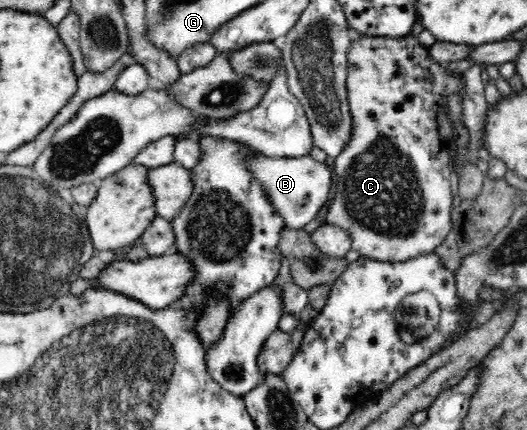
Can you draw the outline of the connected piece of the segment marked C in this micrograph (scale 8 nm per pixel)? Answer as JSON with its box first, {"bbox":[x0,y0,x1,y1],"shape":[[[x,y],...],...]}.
{"bbox":[321,36,463,262],"shape":[[[362,36],[360,39],[353,40],[349,51],[347,51],[347,79],[345,79],[346,83],[345,85],[347,86],[347,102],[348,102],[348,107],[349,107],[349,114],[351,114],[351,137],[347,139],[347,143],[345,143],[345,147],[343,147],[341,153],[337,157],[334,157],[333,160],[333,173],[335,175],[331,179],[331,197],[327,199],[327,205],[325,207],[325,219],[321,222],[322,224],[327,224],[327,225],[335,225],[345,231],[347,231],[347,234],[351,236],[351,250],[357,251],[359,253],[359,257],[363,258],[369,258],[369,259],[374,259],[374,260],[379,260],[382,262],[404,262],[407,261],[408,259],[413,259],[428,253],[433,252],[435,248],[438,248],[441,246],[444,242],[445,239],[447,239],[447,235],[449,235],[449,232],[451,231],[452,228],[452,217],[451,217],[451,212],[452,212],[452,203],[453,203],[453,193],[451,192],[451,182],[449,182],[449,179],[451,177],[451,167],[453,164],[453,159],[457,155],[457,148],[455,145],[454,137],[453,137],[453,132],[451,132],[451,125],[449,124],[449,114],[448,114],[448,106],[446,105],[446,97],[449,95],[449,93],[453,92],[459,92],[459,94],[463,94],[463,79],[456,75],[456,73],[451,73],[451,71],[447,70],[445,67],[445,64],[442,64],[440,62],[435,61],[434,59],[430,58],[429,52],[426,47],[423,47],[420,42],[418,41],[417,37],[414,36],[403,36],[402,38],[391,38],[391,37],[386,37],[386,36]]]}

